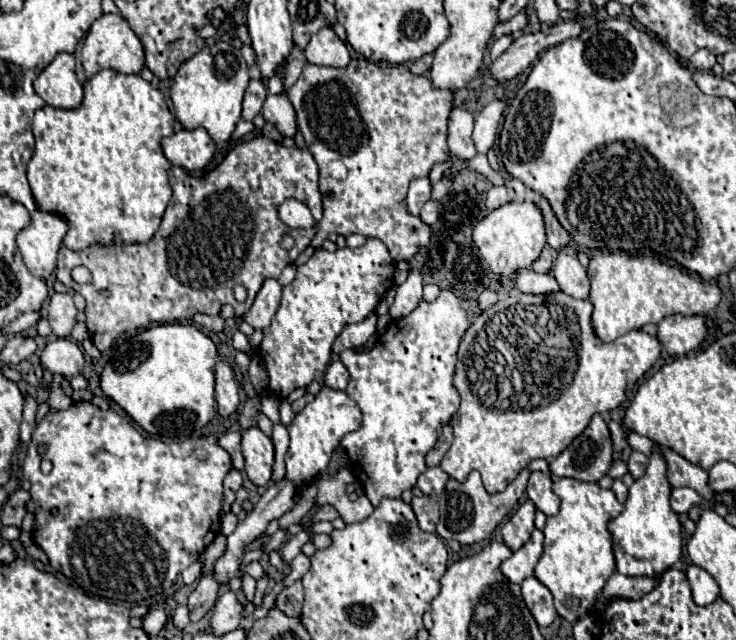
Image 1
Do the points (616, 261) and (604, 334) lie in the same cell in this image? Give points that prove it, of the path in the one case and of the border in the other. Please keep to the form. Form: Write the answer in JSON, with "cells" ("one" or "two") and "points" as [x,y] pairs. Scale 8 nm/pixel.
{"cells":"one","points":[[605,268],[600,329]]}

